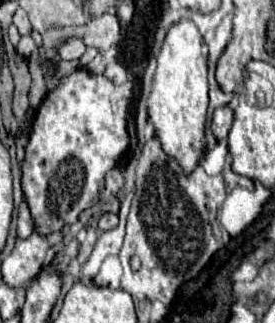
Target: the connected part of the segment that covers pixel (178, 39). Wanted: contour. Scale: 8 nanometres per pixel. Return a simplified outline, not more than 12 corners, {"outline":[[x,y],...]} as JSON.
{"outline":[[181,19],[147,107],[163,151],[193,173],[207,149],[207,59]]}

